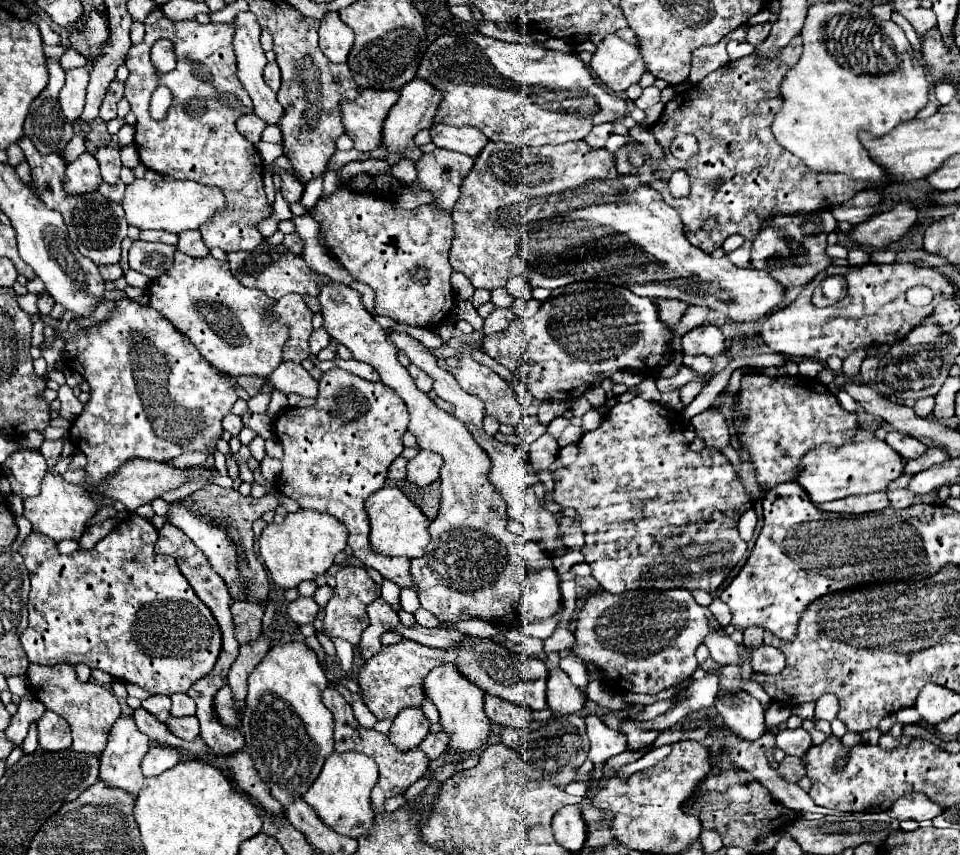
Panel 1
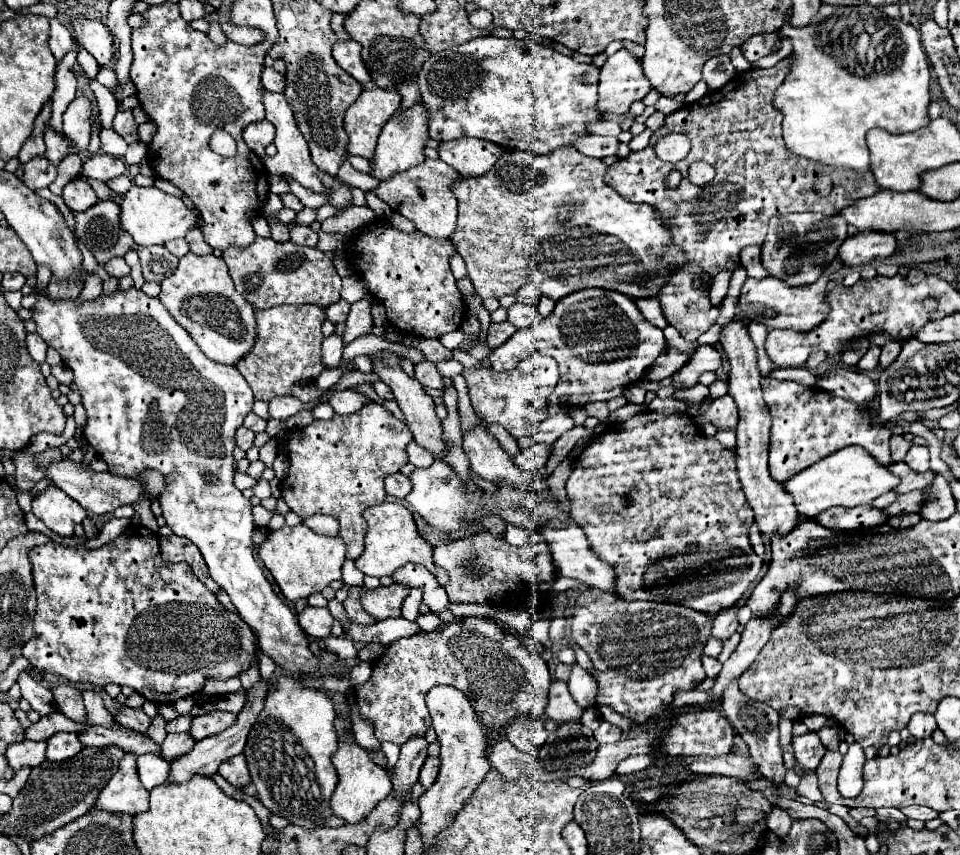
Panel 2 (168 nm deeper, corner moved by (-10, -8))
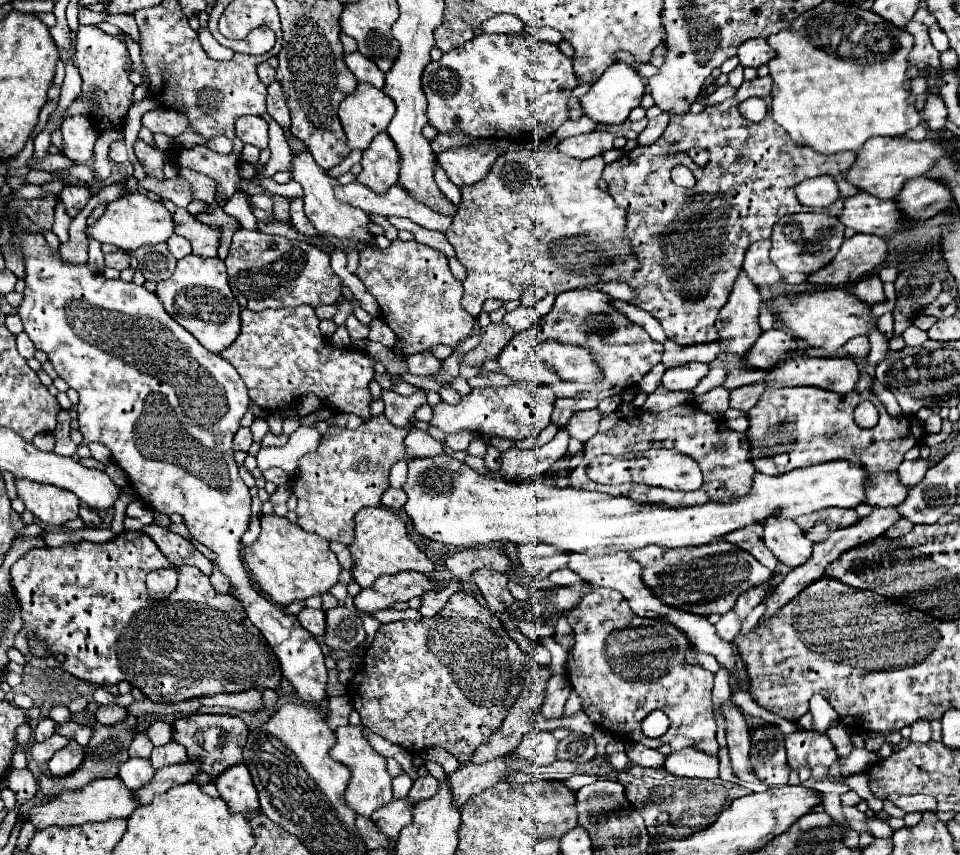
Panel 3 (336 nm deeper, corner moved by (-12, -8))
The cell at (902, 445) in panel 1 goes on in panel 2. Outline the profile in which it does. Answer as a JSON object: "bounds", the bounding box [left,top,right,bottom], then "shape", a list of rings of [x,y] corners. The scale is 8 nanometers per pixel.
{"bounds":[905,444,929,472],"shape":[[[913,444],[905,456],[905,462],[911,466],[915,472],[925,472],[929,470],[929,450],[927,446],[917,446]]]}

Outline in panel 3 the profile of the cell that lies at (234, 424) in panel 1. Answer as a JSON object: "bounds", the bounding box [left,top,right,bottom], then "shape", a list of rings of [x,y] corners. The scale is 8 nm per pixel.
{"bounds":[233,428,253,452],"shape":[[[239,428],[239,430],[235,432],[235,436],[233,436],[233,450],[243,450],[243,452],[247,452],[251,444],[253,444],[253,440],[251,440],[251,430],[249,430],[249,428]]]}

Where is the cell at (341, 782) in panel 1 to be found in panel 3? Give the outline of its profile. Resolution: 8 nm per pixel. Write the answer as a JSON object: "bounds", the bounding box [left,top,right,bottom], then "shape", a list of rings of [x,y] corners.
{"bounds":[329,726,393,818],"shape":[[[341,726],[335,730],[335,744],[329,750],[329,756],[341,764],[345,764],[351,770],[351,784],[345,792],[347,804],[359,814],[369,818],[377,808],[381,808],[383,804],[389,804],[393,800],[393,792],[391,792],[391,776],[385,768],[387,760],[385,756],[381,756],[379,752],[375,752],[369,744],[369,740],[363,736],[363,726]]]}

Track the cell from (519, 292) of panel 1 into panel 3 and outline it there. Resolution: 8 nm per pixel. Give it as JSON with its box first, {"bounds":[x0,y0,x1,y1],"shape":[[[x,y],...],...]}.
{"bounds":[521,288,545,306],"shape":[[[529,288],[529,290],[523,294],[521,304],[525,304],[525,306],[535,306],[535,302],[537,302],[539,298],[543,298],[543,296],[545,296],[545,290],[543,290],[543,288]]]}

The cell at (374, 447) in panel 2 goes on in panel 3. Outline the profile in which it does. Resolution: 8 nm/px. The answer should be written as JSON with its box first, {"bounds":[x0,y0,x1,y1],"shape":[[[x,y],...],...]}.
{"bounds":[293,414,407,544],"shape":[[[383,414],[363,422],[357,430],[329,426],[317,452],[299,460],[299,472],[293,482],[297,504],[297,524],[325,540],[343,544],[353,542],[353,516],[367,506],[381,506],[381,496],[389,488],[389,470],[405,458],[403,440],[407,428],[395,428]]]}

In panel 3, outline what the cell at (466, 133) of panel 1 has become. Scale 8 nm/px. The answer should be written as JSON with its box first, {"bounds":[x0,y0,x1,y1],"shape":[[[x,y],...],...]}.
{"bounds":[437,140,501,188],"shape":[[[473,140],[473,144],[467,148],[437,154],[437,162],[443,166],[449,180],[461,188],[483,180],[499,154],[501,152],[497,152],[497,148],[493,148],[491,142]]]}

